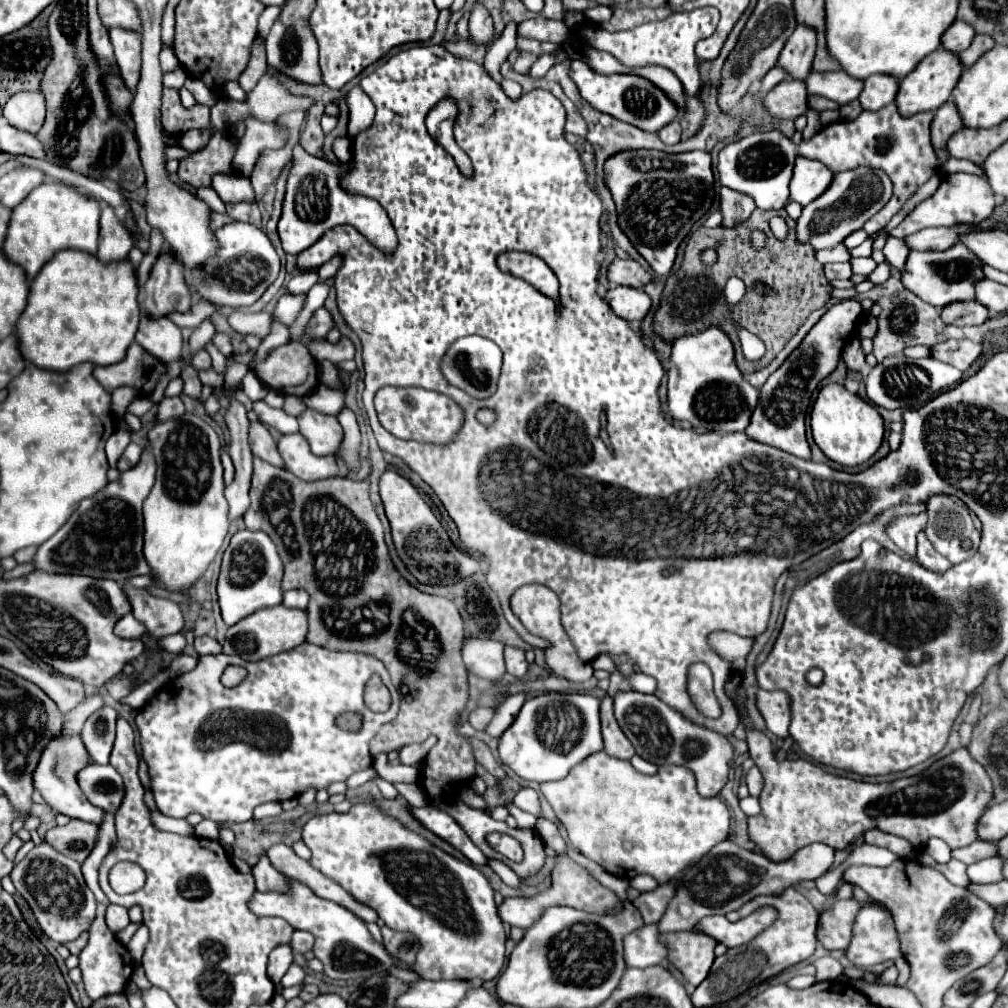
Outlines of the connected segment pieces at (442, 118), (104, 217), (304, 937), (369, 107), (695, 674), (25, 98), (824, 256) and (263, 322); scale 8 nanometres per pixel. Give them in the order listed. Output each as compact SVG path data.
M443 100L439 102L429 114L427 114L427 130L431 134L431 138L443 146L443 150L447 150L457 168L461 170L463 176L471 176L473 174L473 166L471 166L471 160L469 156L455 144L455 138L453 138L453 122L455 122L455 116L457 116L457 106L453 100Z
M103 202L101 208L101 232L99 232L99 250L97 258L103 262L125 260L133 248L133 234L117 218L115 210Z
M295 932L291 936L291 942L289 942L291 950L293 952L299 952L299 954L305 954L307 950L313 948L313 936L309 932Z
M360 86L354 87L347 94L345 102L347 102L347 108L349 108L349 120L353 120L353 126L349 126L347 136L355 138L357 132L371 126L371 122L375 118L375 106Z
M697 664L689 668L689 694L695 702L695 706L711 718L721 716L721 706L717 696L713 694L713 680L709 674L709 668L705 664Z
M19 92L5 104L3 116L11 126L35 134L45 122L45 96L41 92Z
M837 244L835 248L825 248L825 250L817 250L817 260L821 260L823 264L829 262L849 262L851 254L843 244Z
M235 310L233 314L229 314L229 324L241 336L253 334L253 336L265 338L271 330L271 314L267 314L267 312L253 312L251 314L251 312Z

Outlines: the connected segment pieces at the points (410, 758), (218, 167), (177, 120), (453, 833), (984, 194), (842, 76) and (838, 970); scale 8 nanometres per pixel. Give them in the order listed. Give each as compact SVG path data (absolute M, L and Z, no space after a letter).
M431 735L426 742L422 744L405 746L399 753L401 762L408 766L421 762L436 742L437 737Z
M225 132L213 134L207 146L191 158L179 162L179 178L189 186L209 186L213 174L231 174L231 162L237 150L237 140Z
M165 88L162 93L163 128L173 136L183 136L189 130L211 130L211 118L205 106L193 106L191 110L181 106L179 90Z
M409 808L409 812L423 828L443 838L445 842L449 842L465 858L469 858L475 866L487 864L487 856L481 850L477 850L477 846L473 846L471 838L461 830L461 826L457 826L457 822L453 822L453 818L449 818L449 814L437 808Z
M964 172L959 174L947 174L943 176L943 182L941 186L937 188L937 192L921 202L911 216L907 216L897 228L891 230L891 236L895 238L907 238L909 234L915 234L923 228L929 228L929 226L955 226L955 224L961 224L961 222L983 222L985 218L989 218L995 210L997 202L995 202L995 196L993 196L993 190L989 186L989 182L985 178L979 178L979 176L973 176Z
M835 70L835 72L811 72L805 82L807 82L807 90L809 90L811 96L817 94L817 96L835 100L839 104L849 104L863 90L863 80L851 78L843 70Z
M831 956L819 958L819 960L815 960L813 964L815 964L815 968L817 968L817 974L815 974L817 980L835 980L835 978L839 978L839 976L843 974L843 968L841 968L839 962L837 962L835 958L831 958Z

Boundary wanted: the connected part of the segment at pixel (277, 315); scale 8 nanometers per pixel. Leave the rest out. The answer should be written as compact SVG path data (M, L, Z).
M283 294L279 300L277 300L277 306L275 306L275 312L273 312L273 318L285 326L291 326L297 318L301 310L301 296L293 298L289 294Z

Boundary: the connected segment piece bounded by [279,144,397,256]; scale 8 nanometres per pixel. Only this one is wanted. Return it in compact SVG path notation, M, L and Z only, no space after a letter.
M299 144L293 148L293 168L289 172L283 214L279 220L279 236L281 236L283 250L287 254L297 256L305 248L313 246L327 230L339 224L355 226L379 250L393 250L393 246L397 246L395 230L387 214L381 210L381 206L377 206L377 202L369 198L353 198L345 194L345 190L341 190L337 178L341 178L339 170L345 170L345 166L349 164L331 164L325 158L311 156Z

